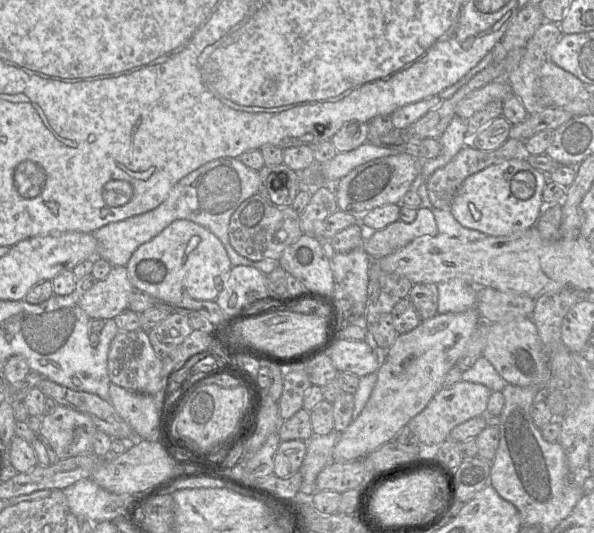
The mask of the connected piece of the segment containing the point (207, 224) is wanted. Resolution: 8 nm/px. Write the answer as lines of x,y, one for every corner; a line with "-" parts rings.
224,157
207,162
180,179
166,199
153,210
109,223
92,232
98,243
98,257
108,261
113,267
126,266
140,245
150,241
173,221
186,219
202,225
219,238
232,266
252,266
268,275
278,266
277,260
252,261
235,251
229,239
232,214
242,202
258,193
259,180
259,171
245,165
239,157

